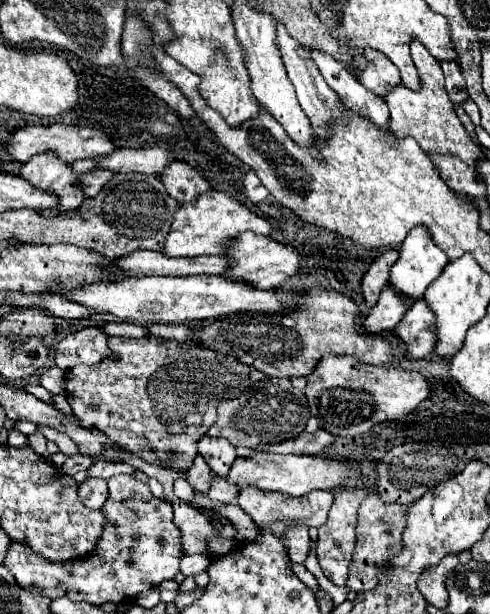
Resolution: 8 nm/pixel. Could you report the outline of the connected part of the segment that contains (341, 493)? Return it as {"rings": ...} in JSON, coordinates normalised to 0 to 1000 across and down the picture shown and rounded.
{"rings":[[[706,793],[706,796],[686,796],[680,800],[682,818],[678,829],[669,836],[669,849],[649,862],[649,914],[661,930],[661,936],[682,950],[682,953],[702,953],[710,943],[710,920],[718,917],[718,894],[722,894],[722,858],[727,858],[727,836],[735,826],[735,816],[747,809],[747,800],[735,793]]]}

